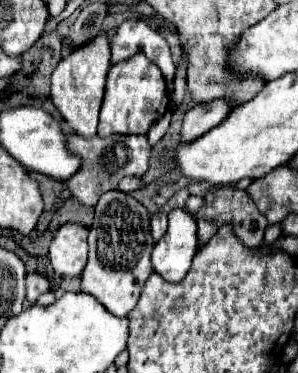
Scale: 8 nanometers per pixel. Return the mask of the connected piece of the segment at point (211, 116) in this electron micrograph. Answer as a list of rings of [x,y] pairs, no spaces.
[[[214,100],[210,104],[198,104],[192,110],[184,114],[184,124],[180,130],[180,142],[190,144],[190,140],[196,140],[198,136],[206,134],[206,130],[220,124],[230,112],[230,106],[226,100]]]

